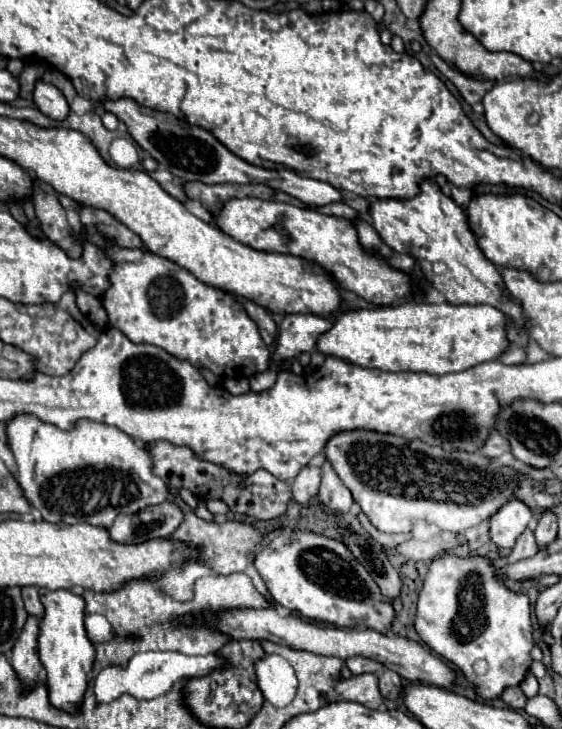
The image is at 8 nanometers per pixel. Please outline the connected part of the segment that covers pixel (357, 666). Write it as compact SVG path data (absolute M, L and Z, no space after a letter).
M351 657L345 661L347 669L353 673L353 675L361 675L361 673L379 673L383 671L383 665L373 661L373 659L367 659L367 657Z

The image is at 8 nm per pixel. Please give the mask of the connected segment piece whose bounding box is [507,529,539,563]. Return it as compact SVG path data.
M525 529L523 535L517 539L517 545L511 549L507 561L509 561L509 563L515 563L515 561L521 561L521 559L529 559L529 557L533 557L537 551L539 551L539 547L537 547L537 543L535 543L533 533L531 533L529 529Z

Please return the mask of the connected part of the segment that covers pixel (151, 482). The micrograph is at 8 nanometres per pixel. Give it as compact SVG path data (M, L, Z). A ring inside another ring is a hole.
M17 415L7 423L7 439L19 469L17 481L25 497L29 499L29 503L35 509L39 509L43 519L49 523L71 523L71 525L89 523L89 525L109 529L119 513L133 515L145 507L161 505L169 499L167 483L153 473L151 455L143 447L137 447L137 443L117 427L83 419L77 423L73 431L63 431L49 423L41 423L33 415ZM37 435L49 435L49 443L45 445L49 449L49 455L37 449Z

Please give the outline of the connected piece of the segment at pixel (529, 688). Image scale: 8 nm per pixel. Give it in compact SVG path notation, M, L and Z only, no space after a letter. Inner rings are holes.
M528 673L520 684L520 687L523 693L526 695L527 698L534 697L539 692L539 683L537 678L532 674Z

